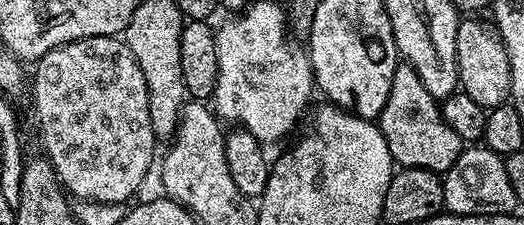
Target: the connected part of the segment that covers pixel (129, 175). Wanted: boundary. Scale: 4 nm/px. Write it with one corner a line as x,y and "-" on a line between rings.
86,37
56,49
40,57
33,65
33,76
29,81
29,97
35,100
35,117
39,120
39,137
43,140
42,152
45,154
55,174
59,176
59,183
72,198
82,201
96,201
99,204
124,204
129,202
131,196
143,185
151,164
156,164
155,144
157,138
153,131
153,123
149,119
149,91
145,87
145,75
141,75
141,67
137,67
137,59
133,59
133,51
129,51
126,40
114,37

